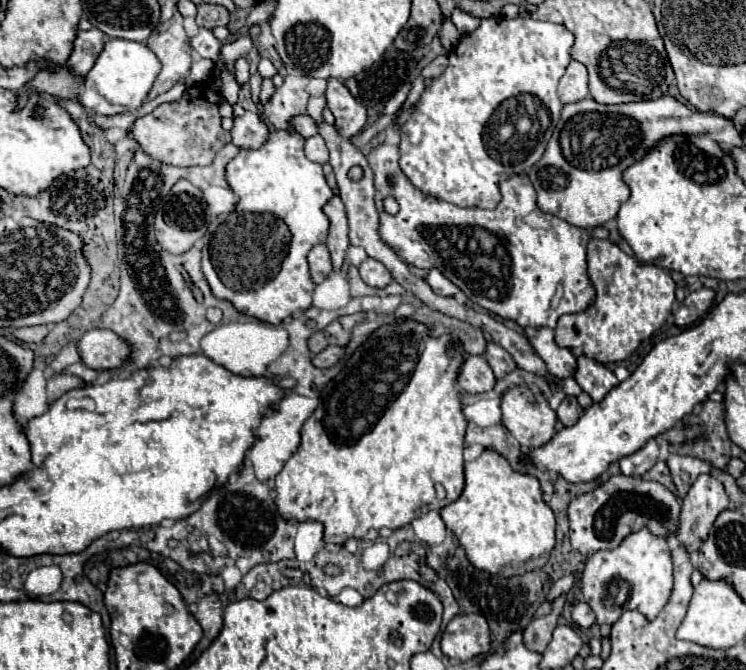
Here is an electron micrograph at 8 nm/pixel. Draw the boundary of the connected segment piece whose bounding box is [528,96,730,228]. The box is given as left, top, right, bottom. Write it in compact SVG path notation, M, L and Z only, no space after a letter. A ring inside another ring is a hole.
M588 96L580 102L566 104L562 108L560 122L552 132L544 156L528 172L528 178L538 194L538 208L578 228L602 226L606 220L612 220L618 214L622 202L628 200L630 190L622 182L622 170L640 160L660 138L668 134L712 134L720 132L726 126L726 122L730 124L730 120L726 120L724 116L692 110L670 96L662 96L658 100L632 102L632 104L616 104L616 106L598 104L594 98Z

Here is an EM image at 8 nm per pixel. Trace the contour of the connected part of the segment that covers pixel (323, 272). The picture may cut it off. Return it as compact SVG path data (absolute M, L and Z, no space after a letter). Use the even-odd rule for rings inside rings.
M318 244L310 250L308 254L308 262L310 262L310 274L312 274L312 282L320 284L324 278L328 278L332 274L332 262L330 262L330 252L324 244Z

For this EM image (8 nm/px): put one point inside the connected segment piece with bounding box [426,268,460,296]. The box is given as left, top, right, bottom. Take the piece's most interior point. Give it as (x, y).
(440, 285)

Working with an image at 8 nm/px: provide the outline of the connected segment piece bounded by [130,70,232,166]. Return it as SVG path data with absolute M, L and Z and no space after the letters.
M216 70L212 74L214 74L212 82L196 84L188 88L180 100L160 104L154 112L136 118L130 132L146 154L170 166L208 166L212 164L214 154L232 140L230 132L220 126L218 114L218 106L222 102L220 78L216 76L218 74Z

